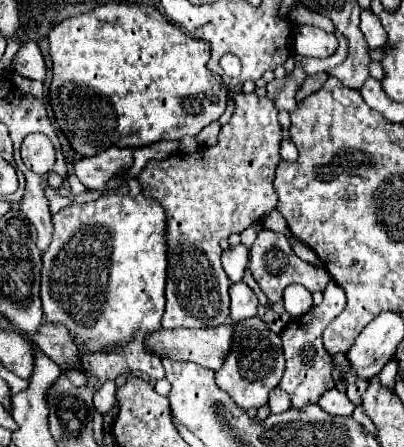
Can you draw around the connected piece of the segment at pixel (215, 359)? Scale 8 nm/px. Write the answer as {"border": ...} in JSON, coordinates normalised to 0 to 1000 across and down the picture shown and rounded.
{"border":[[[559,720],[550,729],[500,738],[465,738],[465,734],[391,738],[376,752],[366,752],[366,779],[376,779],[376,787],[391,796],[416,796],[426,805],[470,805],[505,823],[540,828],[545,814],[554,810],[554,796],[564,792],[564,779],[574,779],[574,725]]]}

